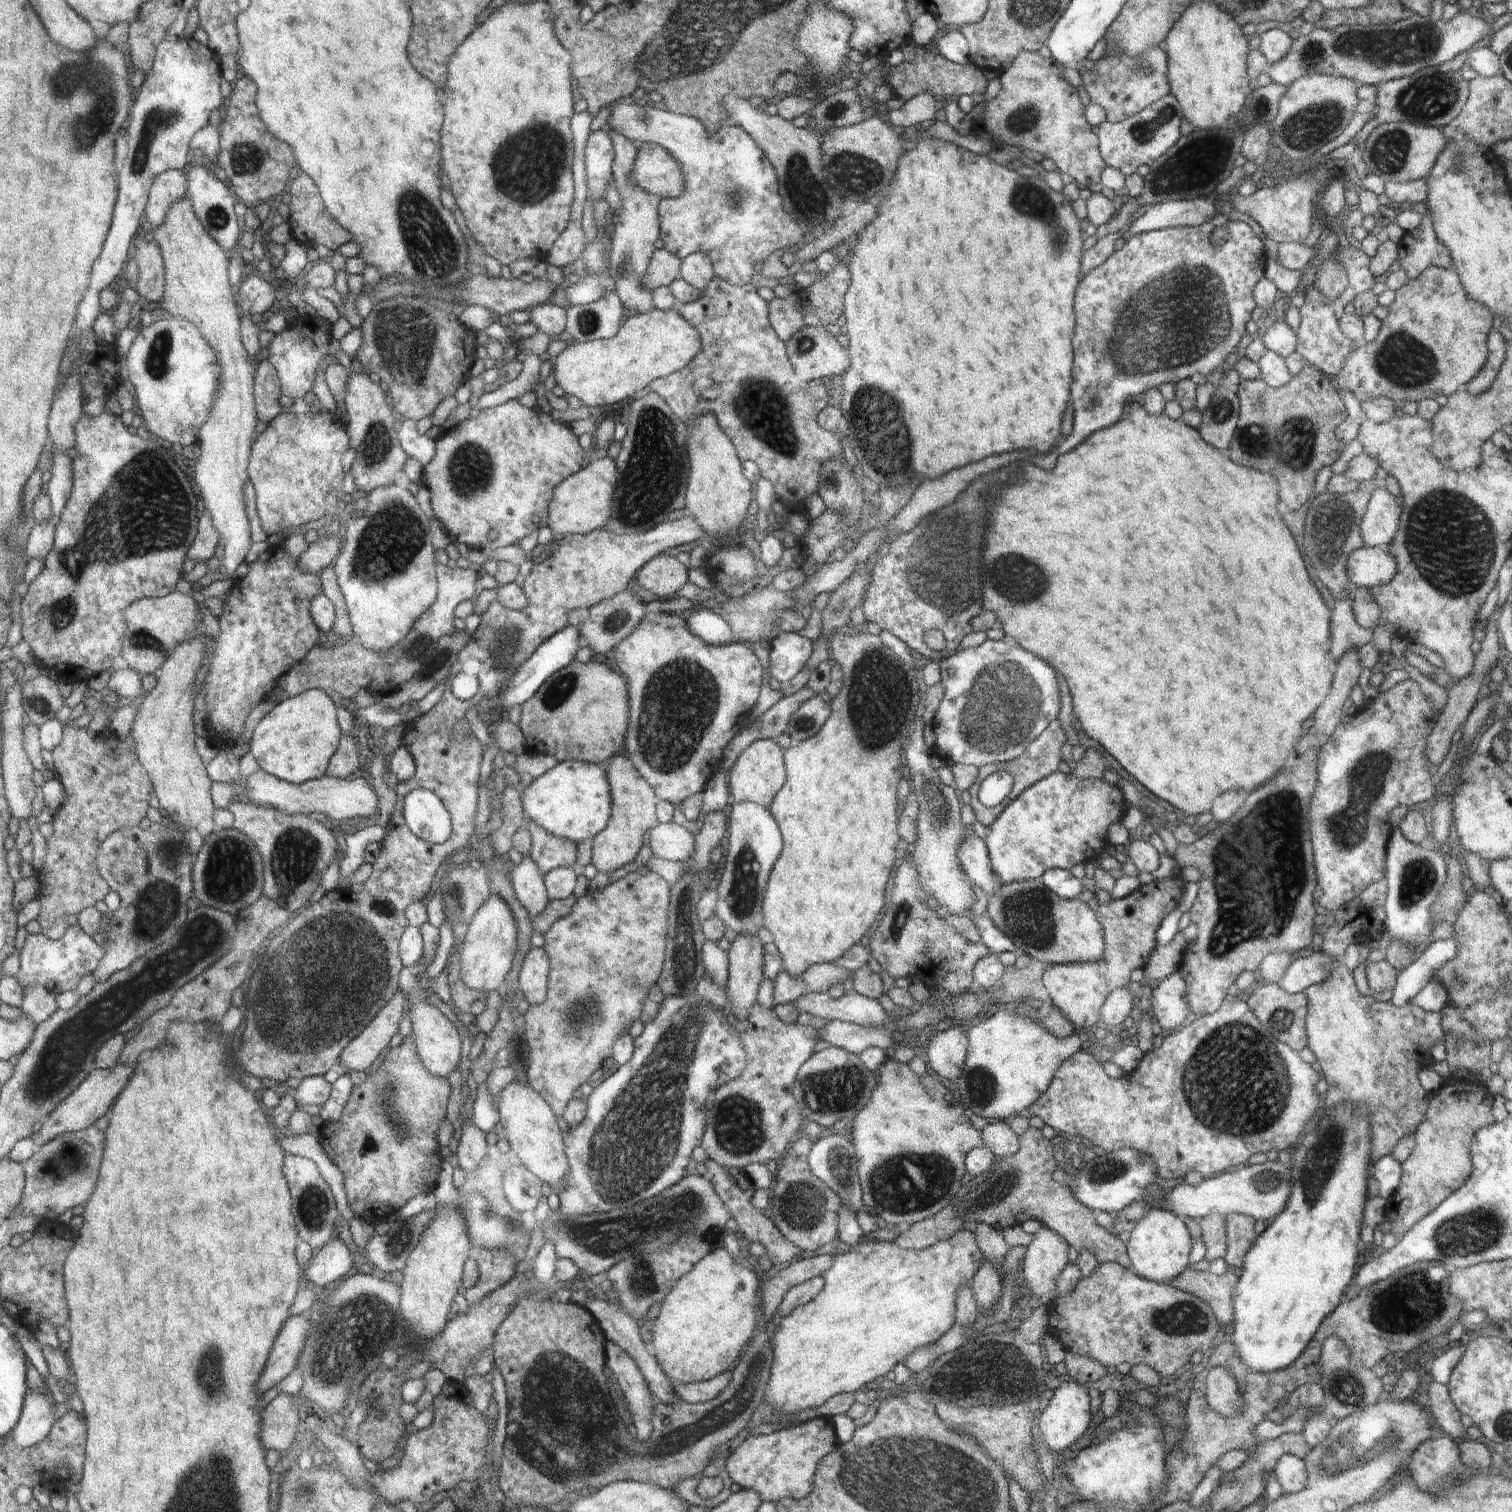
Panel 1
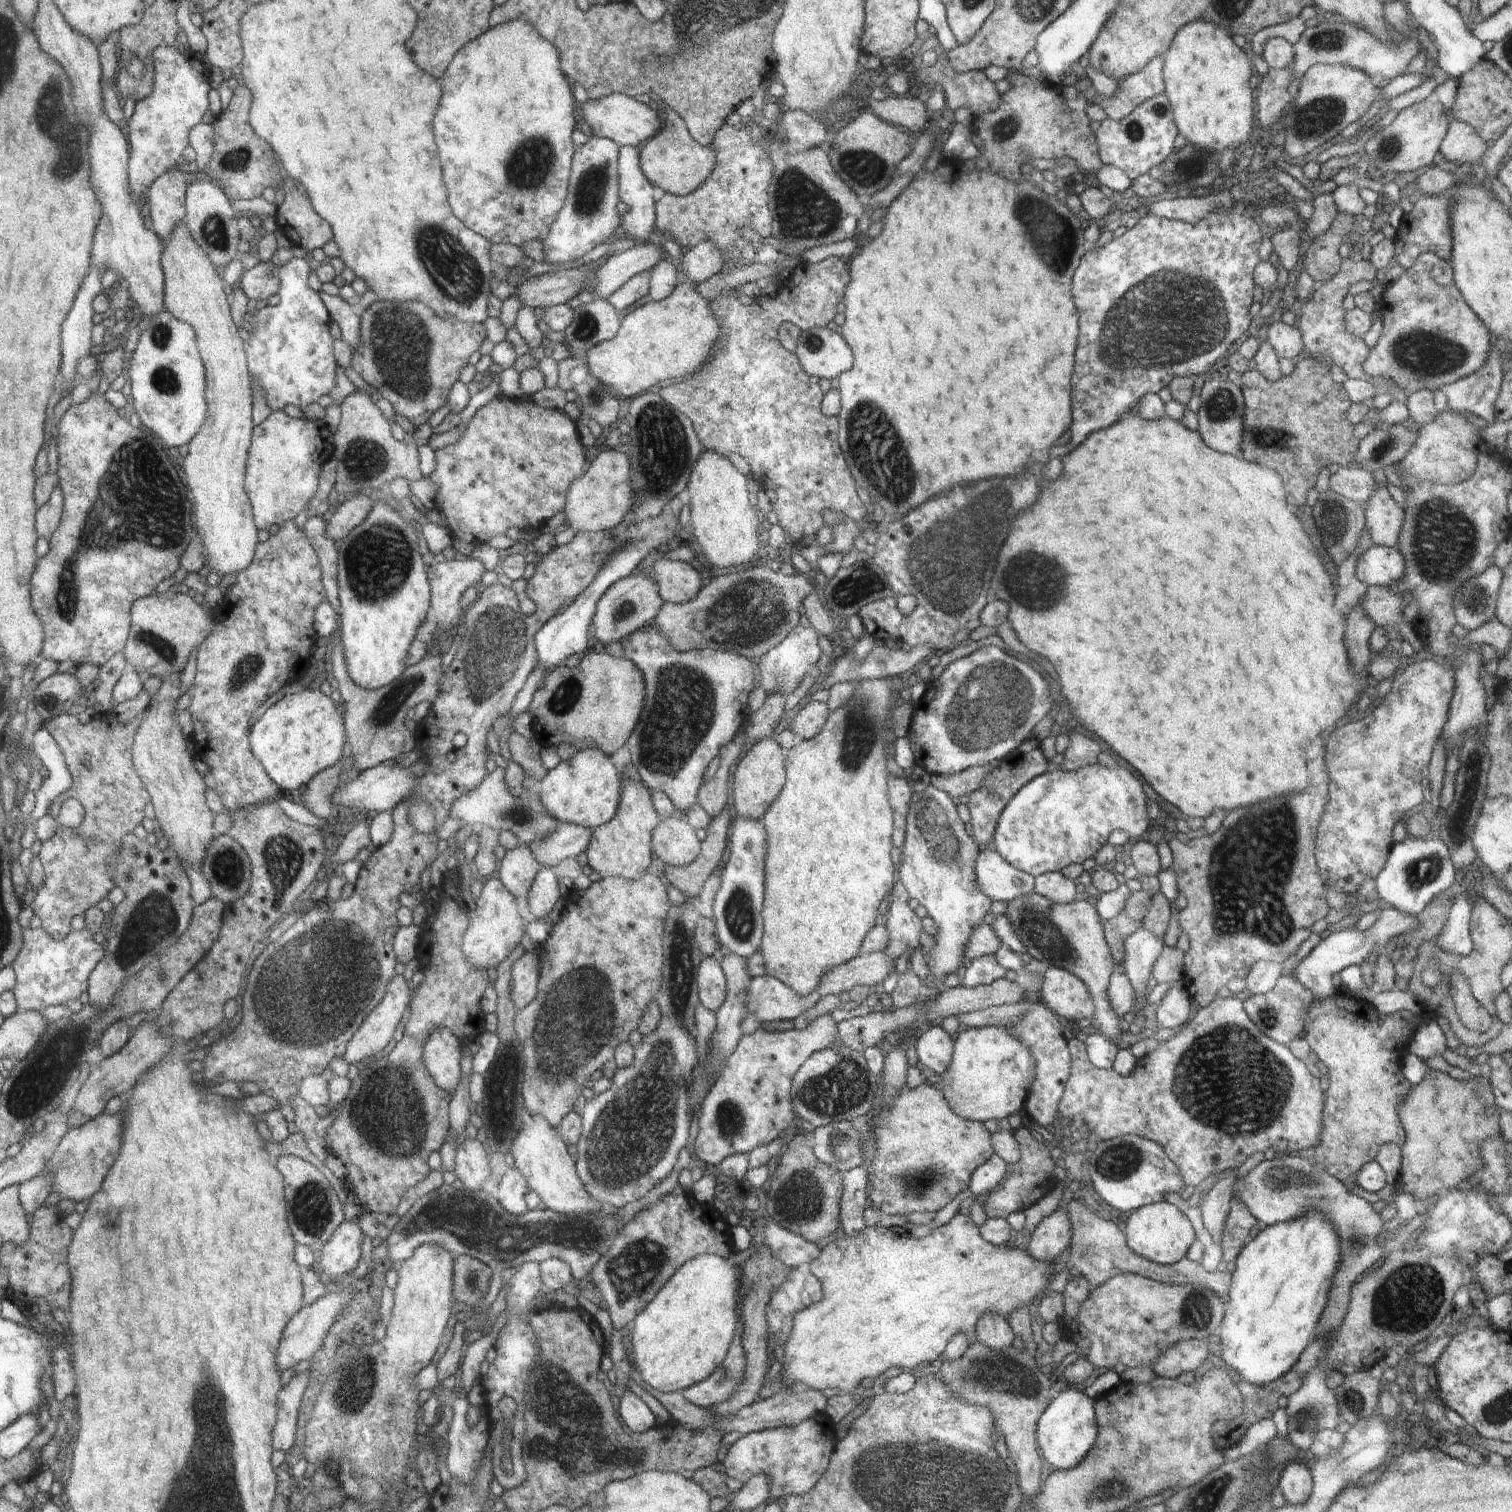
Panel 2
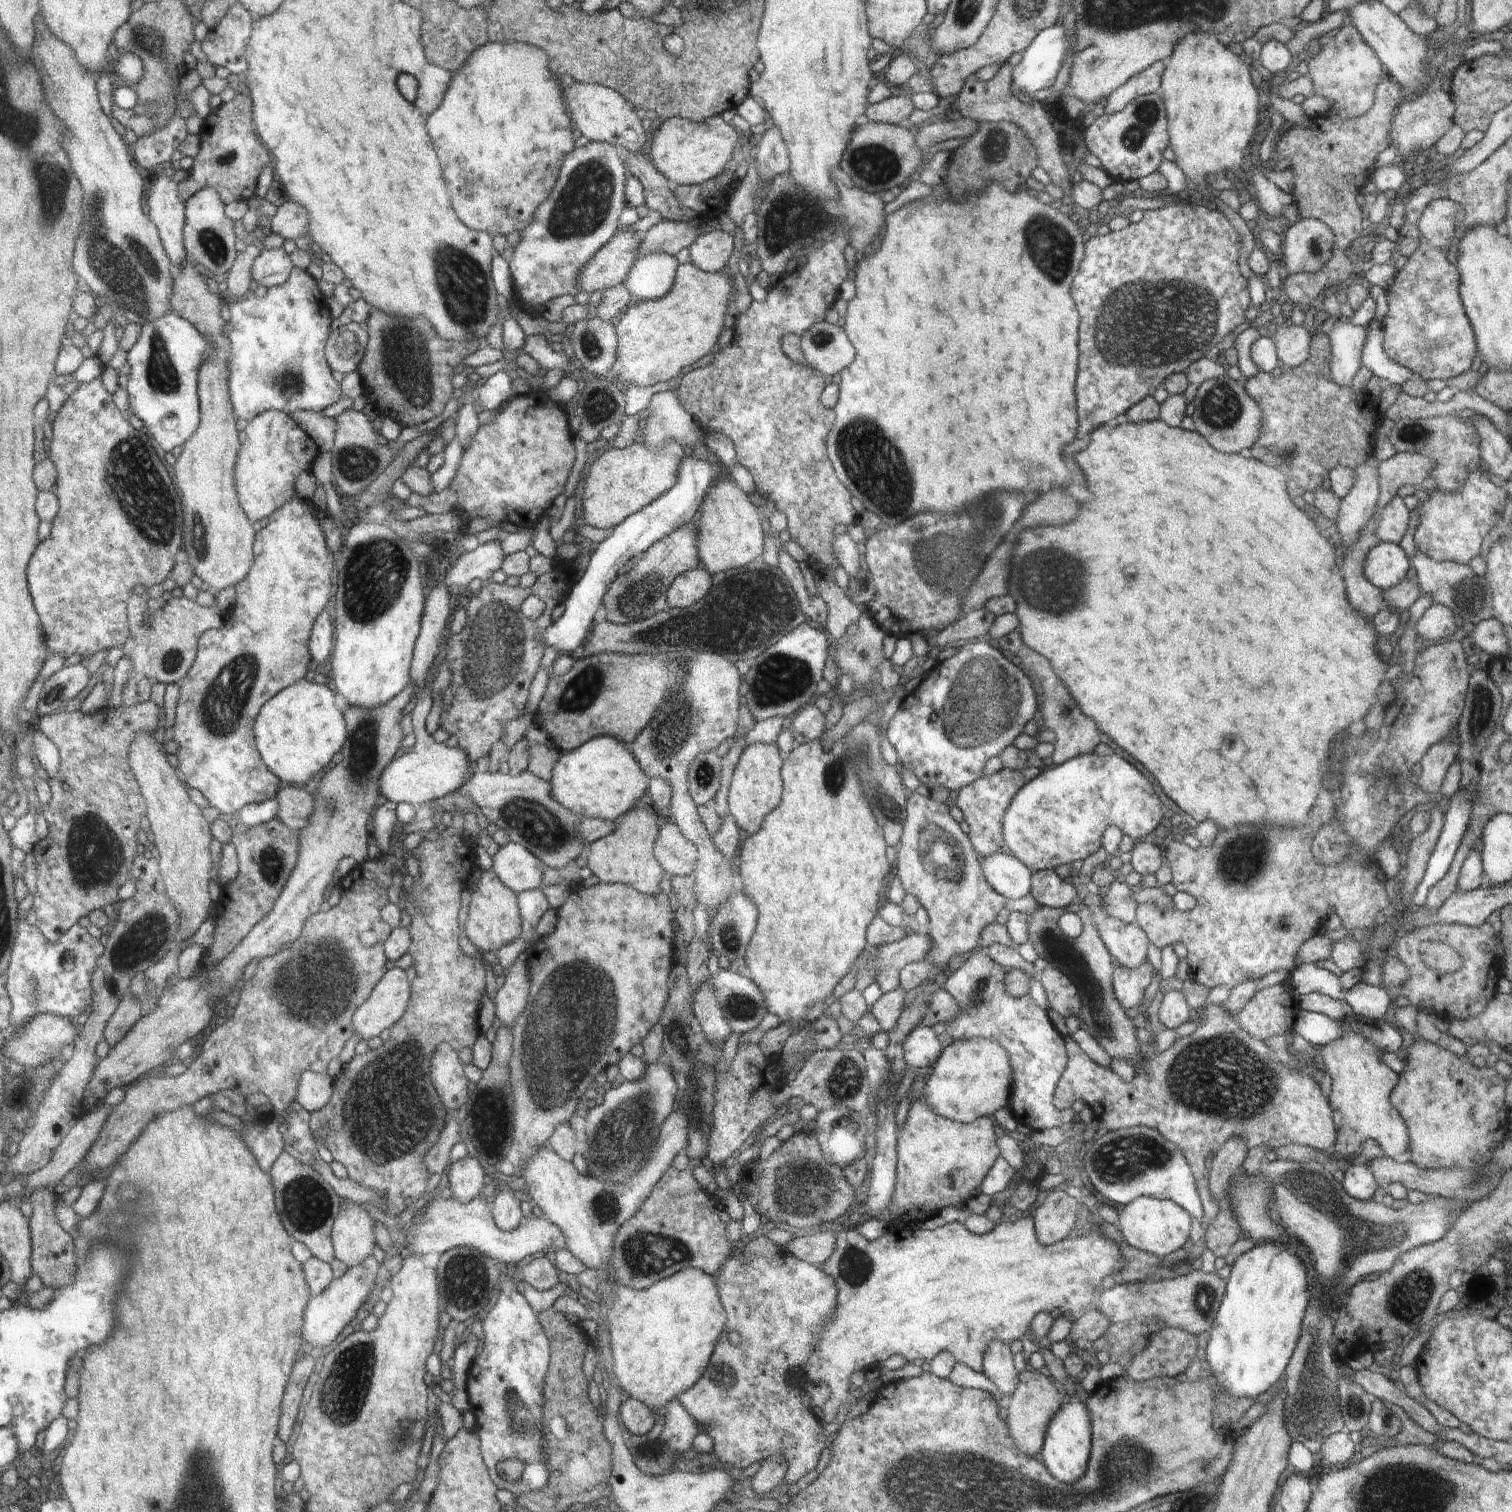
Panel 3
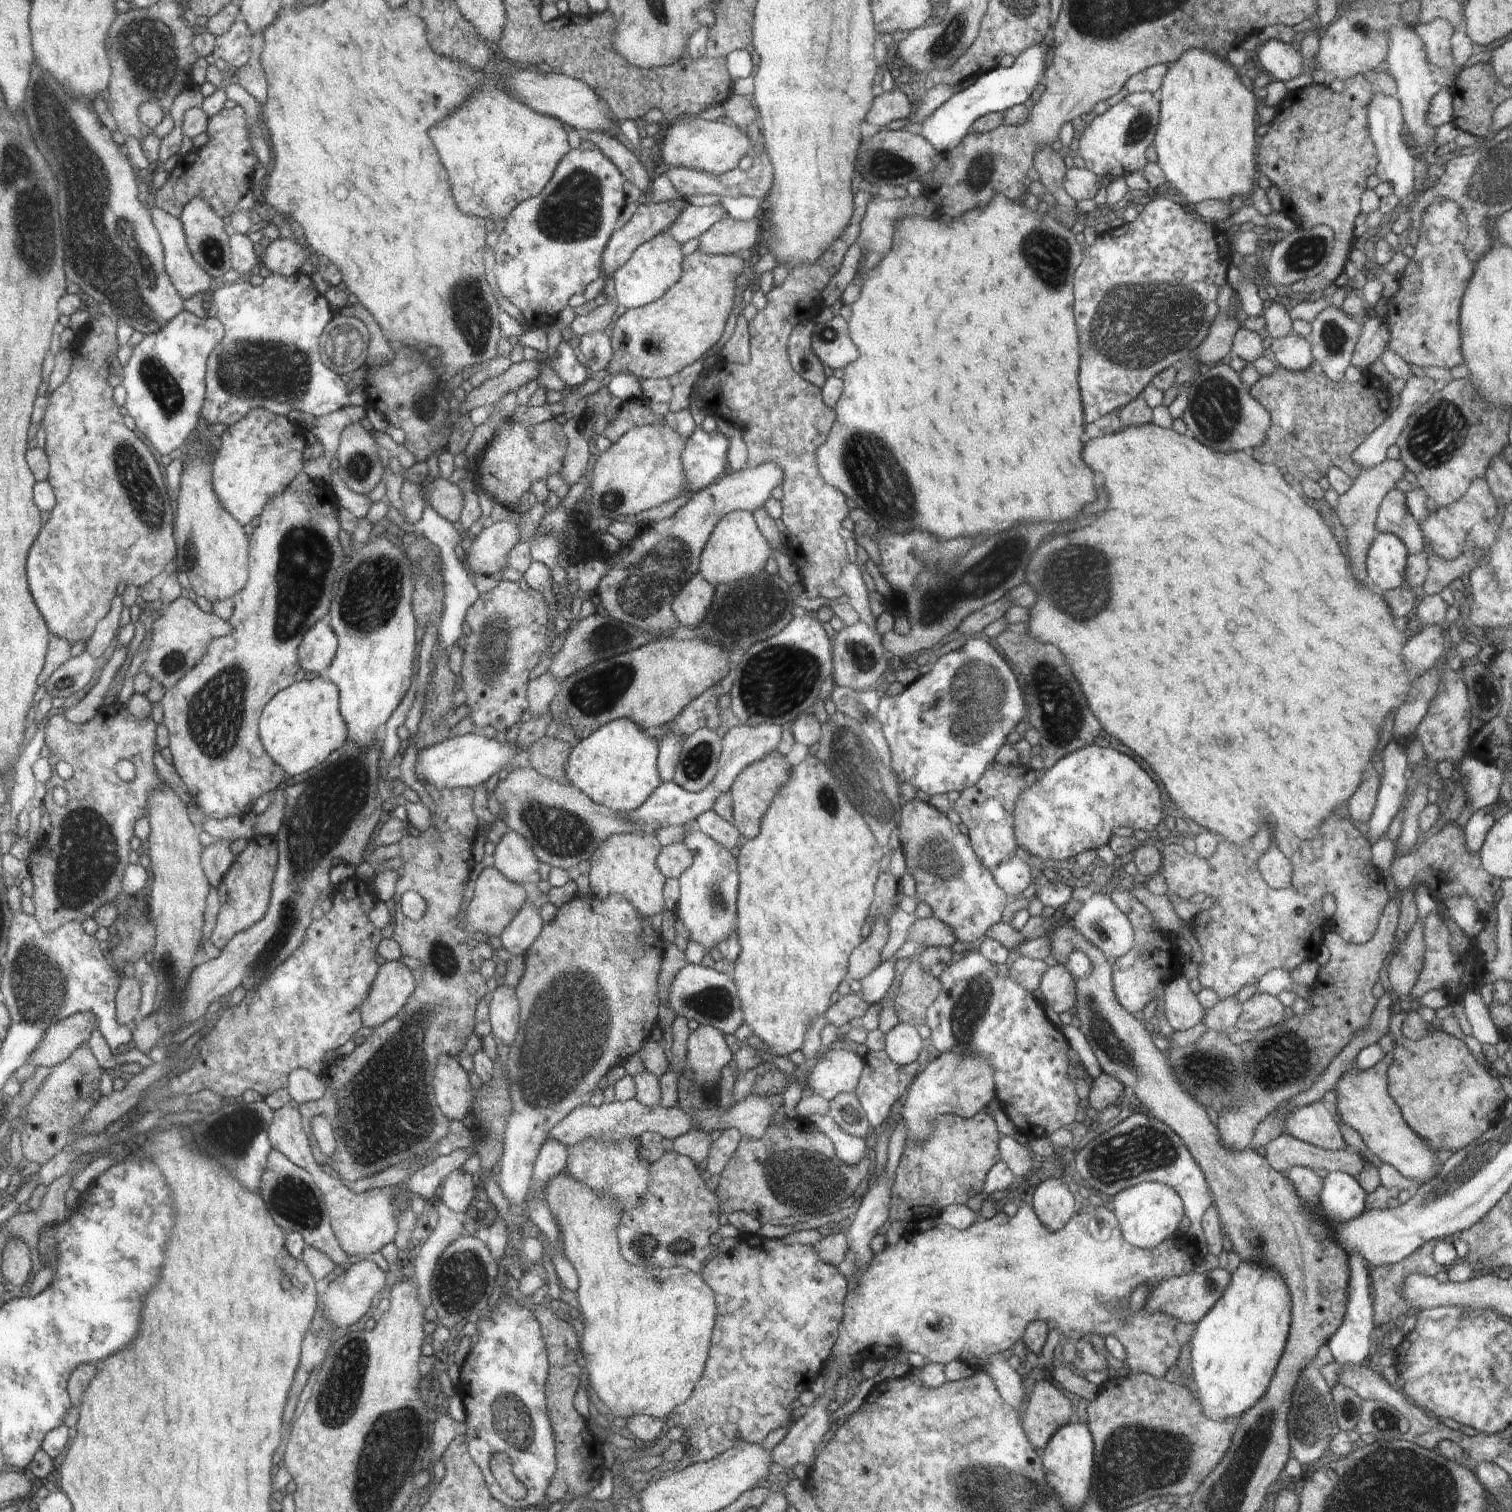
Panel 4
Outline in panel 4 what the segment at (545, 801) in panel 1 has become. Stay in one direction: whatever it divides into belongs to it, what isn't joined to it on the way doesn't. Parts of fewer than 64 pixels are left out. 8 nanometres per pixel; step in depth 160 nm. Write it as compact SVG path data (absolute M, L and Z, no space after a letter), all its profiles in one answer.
M628 718L612 720L604 724L588 738L574 744L566 763L570 785L584 792L605 808L626 813L642 807L659 789L659 745L652 732L645 732Z

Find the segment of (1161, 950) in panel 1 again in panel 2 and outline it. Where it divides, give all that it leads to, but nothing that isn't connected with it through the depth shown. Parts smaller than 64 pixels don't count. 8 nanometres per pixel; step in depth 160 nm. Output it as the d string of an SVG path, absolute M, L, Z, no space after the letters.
M1165 945L1154 962L1151 974L1158 983L1162 984L1172 985L1174 982L1184 981L1185 954L1177 947Z

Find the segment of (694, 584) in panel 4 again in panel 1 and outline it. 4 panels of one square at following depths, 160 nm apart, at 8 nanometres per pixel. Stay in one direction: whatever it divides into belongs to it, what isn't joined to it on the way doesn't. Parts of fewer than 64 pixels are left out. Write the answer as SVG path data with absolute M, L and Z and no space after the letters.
M664 553L640 567L636 578L640 588L665 599L668 596L674 597L689 581L688 571L677 558Z

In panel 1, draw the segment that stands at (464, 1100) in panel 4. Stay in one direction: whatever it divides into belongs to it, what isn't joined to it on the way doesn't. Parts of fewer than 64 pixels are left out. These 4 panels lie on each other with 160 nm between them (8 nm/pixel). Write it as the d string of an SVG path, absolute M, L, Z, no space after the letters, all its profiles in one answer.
M404 967L400 971L400 988L409 996L410 1018L419 1057L423 1061L424 1068L427 1068L432 1076L447 1078L460 1060L460 1036L456 1026L432 1002L428 1002L428 992L424 990L424 985L415 973L413 967Z

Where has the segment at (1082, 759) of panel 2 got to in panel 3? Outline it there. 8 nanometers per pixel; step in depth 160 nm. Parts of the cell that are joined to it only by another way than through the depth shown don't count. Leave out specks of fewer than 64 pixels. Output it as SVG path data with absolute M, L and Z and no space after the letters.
M1018 629L1004 635L998 641L997 647L1006 654L1020 658L1022 665L1026 666L1025 671L1028 671L1028 676L1031 676L1036 683L1036 692L1040 697L1041 708L1039 724L1041 728L1050 729L1056 735L1055 749L1051 756L1054 765L1066 763L1067 760L1074 759L1078 755L1090 755L1096 752L1096 748L1100 748L1100 744L1104 744L1104 732L1100 732L1095 720L1082 711L1076 699L1068 692L1064 681L1060 680L1055 671L1055 665L1048 660L1047 656L1037 653L1035 649L1028 648Z

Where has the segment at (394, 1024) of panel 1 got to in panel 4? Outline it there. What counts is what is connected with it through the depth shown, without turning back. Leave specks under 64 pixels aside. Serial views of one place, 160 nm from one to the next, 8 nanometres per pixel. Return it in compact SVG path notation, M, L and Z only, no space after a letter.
M402 960L384 962L379 976L371 988L367 1002L363 1004L360 1017L364 1027L375 1028L385 1024L392 1016L399 1015L414 991L414 978L410 968Z

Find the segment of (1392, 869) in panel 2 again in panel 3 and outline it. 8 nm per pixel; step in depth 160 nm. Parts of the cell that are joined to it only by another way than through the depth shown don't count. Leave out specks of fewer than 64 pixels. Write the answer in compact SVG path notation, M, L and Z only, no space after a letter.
M1459 790L1450 799L1443 829L1434 850L1430 854L1424 876L1412 891L1411 900L1414 907L1425 904L1430 889L1434 888L1437 882L1440 882L1450 870L1462 837L1466 832L1471 815L1471 806L1476 797L1477 794L1472 799L1468 799L1467 795L1462 795Z

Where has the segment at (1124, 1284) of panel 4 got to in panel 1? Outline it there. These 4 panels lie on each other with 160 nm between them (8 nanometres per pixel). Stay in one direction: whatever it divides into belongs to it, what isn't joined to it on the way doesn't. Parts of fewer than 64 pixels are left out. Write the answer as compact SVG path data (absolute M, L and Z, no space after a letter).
M972 1227L964 1228L958 1231L951 1239L947 1241L939 1241L931 1247L923 1251L915 1251L910 1249L903 1249L896 1246L893 1242L863 1242L860 1241L846 1254L836 1254L832 1250L830 1255L833 1256L833 1263L830 1269L823 1272L822 1276L825 1280L825 1286L810 1303L804 1306L796 1307L790 1315L782 1317L780 1325L776 1328L768 1329L770 1334L769 1340L772 1340L771 1348L774 1350L774 1362L771 1364L770 1376L766 1383L763 1401L770 1404L774 1411L777 1411L782 1416L782 1420L788 1419L797 1413L810 1411L811 1409L822 1407L828 1399L840 1393L854 1393L862 1388L862 1384L876 1380L878 1376L884 1376L886 1372L890 1372L898 1364L898 1362L905 1362L908 1355L912 1351L918 1351L920 1347L927 1347L927 1344L938 1340L940 1336L946 1334L950 1327L954 1324L955 1312L955 1296L956 1291L959 1291L960 1285L969 1285L975 1276L975 1272L979 1270L979 1264L983 1263L984 1256L978 1246L976 1245L976 1237Z

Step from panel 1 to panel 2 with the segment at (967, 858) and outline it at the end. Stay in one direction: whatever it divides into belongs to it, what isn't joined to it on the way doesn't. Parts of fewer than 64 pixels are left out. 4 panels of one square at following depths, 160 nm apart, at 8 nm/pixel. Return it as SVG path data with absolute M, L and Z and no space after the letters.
M994 848L979 852L975 870L980 889L992 900L1010 903L1035 891L1034 877L1014 868Z

